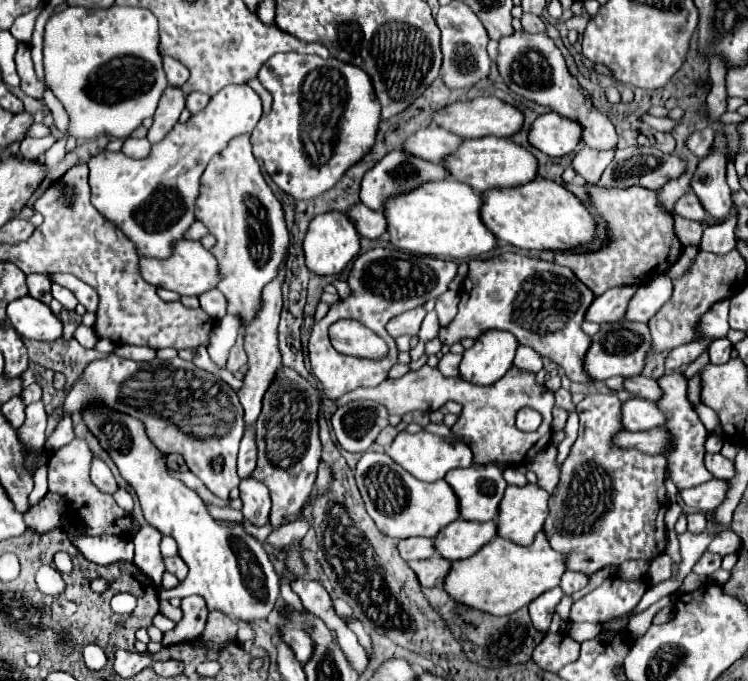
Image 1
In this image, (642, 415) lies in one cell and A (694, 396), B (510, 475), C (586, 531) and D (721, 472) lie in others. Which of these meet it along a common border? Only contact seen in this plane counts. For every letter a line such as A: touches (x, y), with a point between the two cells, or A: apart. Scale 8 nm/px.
A: apart
B: apart
C: touches (621, 416)
D: apart

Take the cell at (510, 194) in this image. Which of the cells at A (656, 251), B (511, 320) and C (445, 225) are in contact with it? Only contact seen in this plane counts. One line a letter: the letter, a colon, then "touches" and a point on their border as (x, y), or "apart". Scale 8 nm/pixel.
A: touches (567, 248)
B: touches (520, 250)
C: touches (482, 220)

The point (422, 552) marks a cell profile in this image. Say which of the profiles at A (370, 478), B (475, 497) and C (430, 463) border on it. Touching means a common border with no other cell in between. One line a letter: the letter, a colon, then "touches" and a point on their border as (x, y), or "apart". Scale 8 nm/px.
A: touches (415, 536)
B: apart
C: apart

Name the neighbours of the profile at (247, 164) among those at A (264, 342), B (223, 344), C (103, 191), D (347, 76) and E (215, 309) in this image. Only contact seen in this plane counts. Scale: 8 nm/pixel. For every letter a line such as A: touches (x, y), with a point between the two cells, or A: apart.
A: touches (261, 302)
B: touches (236, 318)
C: touches (204, 170)
D: touches (254, 155)
E: touches (224, 297)

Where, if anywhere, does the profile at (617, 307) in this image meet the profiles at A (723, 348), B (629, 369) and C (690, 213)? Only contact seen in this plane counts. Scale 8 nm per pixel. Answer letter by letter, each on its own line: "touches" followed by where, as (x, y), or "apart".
A: apart
B: touches (613, 322)
C: apart

